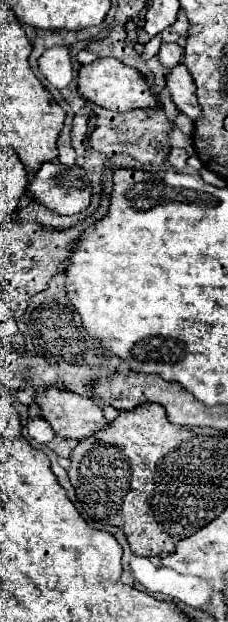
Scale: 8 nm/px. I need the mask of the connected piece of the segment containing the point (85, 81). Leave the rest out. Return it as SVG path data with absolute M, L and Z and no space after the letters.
M97 58L95 62L81 66L77 88L83 94L83 98L87 98L93 104L99 104L103 108L117 110L117 112L127 112L133 108L155 108L159 104L157 96L151 92L145 76L139 70L125 66L123 62L119 62L115 58Z

